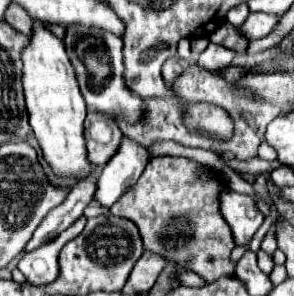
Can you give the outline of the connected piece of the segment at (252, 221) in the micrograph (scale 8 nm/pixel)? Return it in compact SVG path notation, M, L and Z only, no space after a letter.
M224 189L220 193L220 203L222 215L234 233L236 245L246 245L256 229L262 225L264 215L258 211L256 203L248 195L240 195L230 189Z

